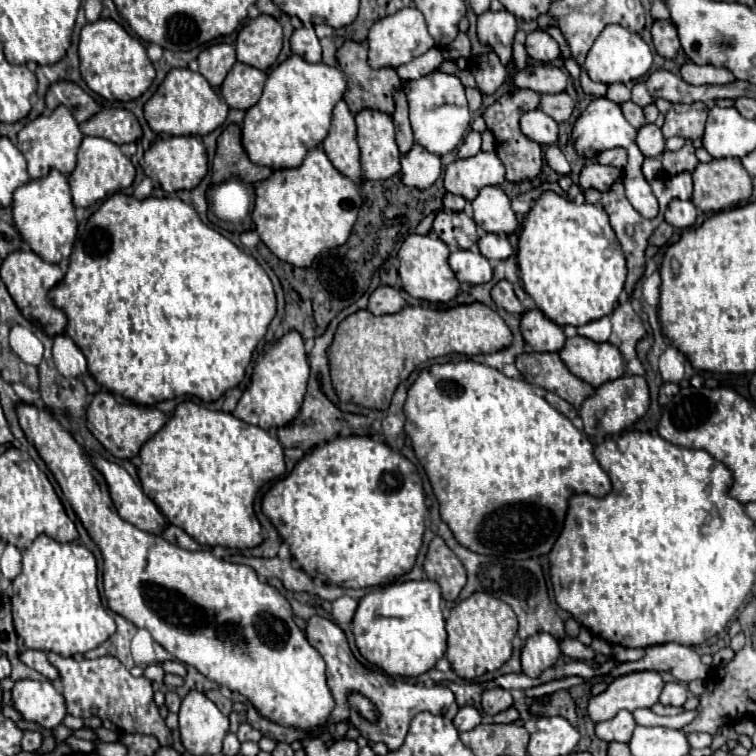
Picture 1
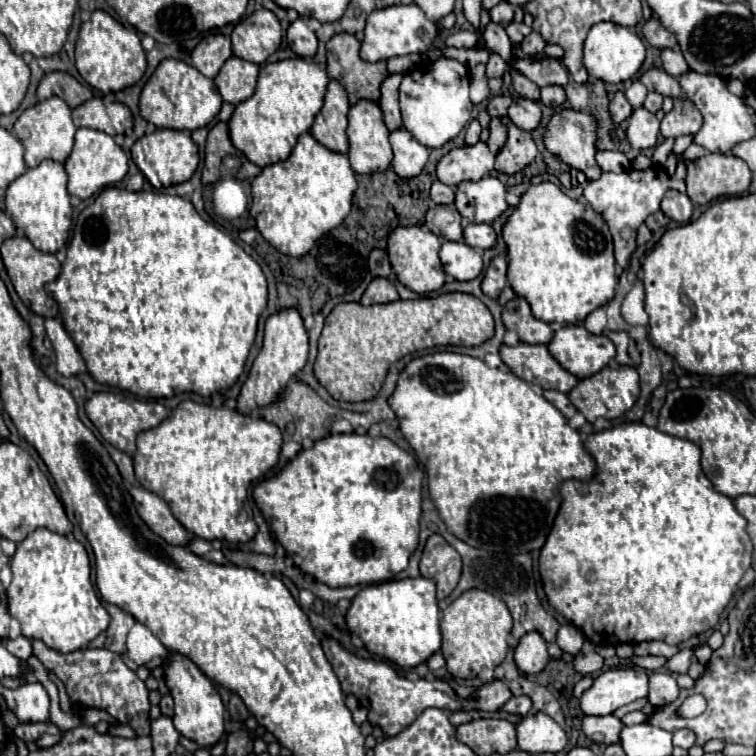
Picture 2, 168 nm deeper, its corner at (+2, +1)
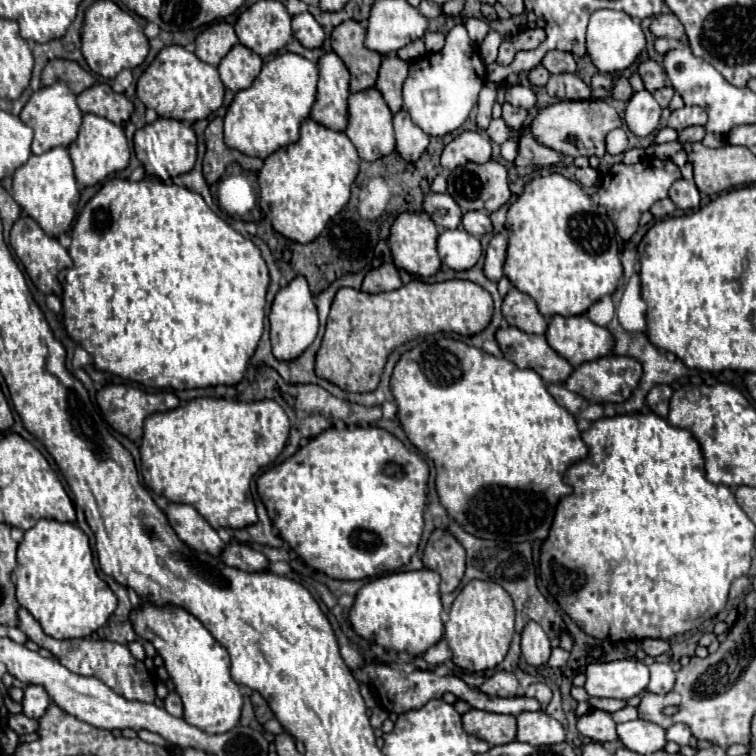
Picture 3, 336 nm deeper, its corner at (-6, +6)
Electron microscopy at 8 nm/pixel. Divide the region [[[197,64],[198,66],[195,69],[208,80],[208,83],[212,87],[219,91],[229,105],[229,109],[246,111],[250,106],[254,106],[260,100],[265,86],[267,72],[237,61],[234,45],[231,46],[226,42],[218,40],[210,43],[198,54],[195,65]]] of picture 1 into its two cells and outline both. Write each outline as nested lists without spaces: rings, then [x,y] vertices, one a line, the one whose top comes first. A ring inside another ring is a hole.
[[[216,40],[205,46],[198,54],[195,62],[198,66],[195,69],[218,90],[235,62],[237,62],[235,46]]]
[[[237,61],[218,91],[229,105],[229,109],[246,111],[260,100],[266,77],[267,72]]]

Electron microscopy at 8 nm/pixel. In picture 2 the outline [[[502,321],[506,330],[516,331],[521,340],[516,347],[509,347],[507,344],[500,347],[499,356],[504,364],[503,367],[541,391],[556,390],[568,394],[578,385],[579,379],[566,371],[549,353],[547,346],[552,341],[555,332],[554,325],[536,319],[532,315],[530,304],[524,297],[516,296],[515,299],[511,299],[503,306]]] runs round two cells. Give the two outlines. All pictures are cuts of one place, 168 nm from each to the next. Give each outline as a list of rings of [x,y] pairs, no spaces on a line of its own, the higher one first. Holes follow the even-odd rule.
[[[516,296],[503,306],[502,321],[506,330],[516,331],[521,343],[547,345],[552,341],[554,325],[544,323],[532,315],[528,301]]]
[[[521,343],[516,347],[503,344],[499,349],[503,367],[537,389],[570,393],[579,379],[566,371],[549,353],[547,345]]]

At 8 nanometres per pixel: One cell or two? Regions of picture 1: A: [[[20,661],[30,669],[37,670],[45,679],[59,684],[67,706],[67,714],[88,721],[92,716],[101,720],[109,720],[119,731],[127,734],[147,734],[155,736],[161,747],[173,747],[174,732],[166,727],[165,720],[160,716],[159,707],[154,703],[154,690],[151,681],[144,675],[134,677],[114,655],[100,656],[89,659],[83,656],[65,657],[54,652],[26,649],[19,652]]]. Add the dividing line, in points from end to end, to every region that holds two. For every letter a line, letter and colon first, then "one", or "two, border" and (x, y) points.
A: two, border (46, 653), (47, 661), (57, 671), (57, 679)

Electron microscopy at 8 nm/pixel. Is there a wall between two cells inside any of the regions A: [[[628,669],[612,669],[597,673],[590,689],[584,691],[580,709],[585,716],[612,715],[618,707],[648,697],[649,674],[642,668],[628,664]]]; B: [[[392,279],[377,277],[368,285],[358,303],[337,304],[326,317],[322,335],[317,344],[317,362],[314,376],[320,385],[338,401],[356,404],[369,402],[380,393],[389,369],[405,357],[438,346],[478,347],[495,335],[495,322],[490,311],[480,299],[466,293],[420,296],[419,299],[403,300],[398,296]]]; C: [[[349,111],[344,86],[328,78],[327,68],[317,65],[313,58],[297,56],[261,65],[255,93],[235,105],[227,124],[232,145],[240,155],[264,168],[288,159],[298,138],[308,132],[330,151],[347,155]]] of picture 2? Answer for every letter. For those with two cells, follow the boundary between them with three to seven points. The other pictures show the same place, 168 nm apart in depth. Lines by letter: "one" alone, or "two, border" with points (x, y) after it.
A: one
B: two, border (399, 299), (369, 305), (358, 302)
C: two, border (330, 79), (327, 84), (327, 91), (324, 94), (323, 105), (315, 115), (309, 132)

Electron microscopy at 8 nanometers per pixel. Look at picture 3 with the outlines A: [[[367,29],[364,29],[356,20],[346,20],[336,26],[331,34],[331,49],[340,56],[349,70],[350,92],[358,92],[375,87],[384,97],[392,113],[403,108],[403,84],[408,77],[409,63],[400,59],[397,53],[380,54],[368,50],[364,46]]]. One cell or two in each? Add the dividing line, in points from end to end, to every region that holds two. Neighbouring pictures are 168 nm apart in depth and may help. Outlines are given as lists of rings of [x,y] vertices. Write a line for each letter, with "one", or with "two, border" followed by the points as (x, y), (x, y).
A: two, border (382, 55), (375, 79), (375, 86)

